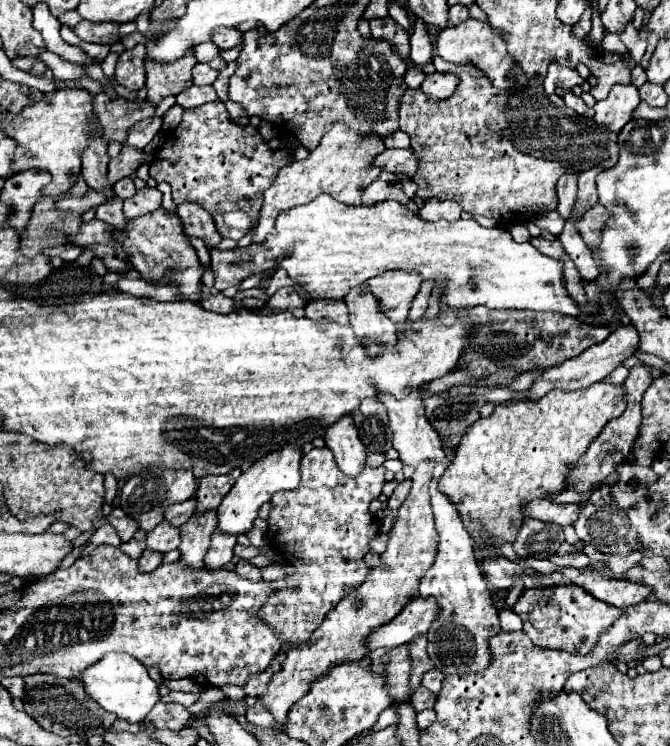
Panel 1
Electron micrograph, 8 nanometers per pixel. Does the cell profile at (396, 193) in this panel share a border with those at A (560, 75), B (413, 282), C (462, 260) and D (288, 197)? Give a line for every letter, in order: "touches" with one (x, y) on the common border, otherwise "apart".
A: apart
B: apart
C: touches (386, 200)
D: touches (369, 183)

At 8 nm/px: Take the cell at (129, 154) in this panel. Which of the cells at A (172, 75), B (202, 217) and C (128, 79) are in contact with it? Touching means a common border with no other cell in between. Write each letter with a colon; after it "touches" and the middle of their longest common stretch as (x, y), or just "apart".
A: apart
B: apart
C: apart

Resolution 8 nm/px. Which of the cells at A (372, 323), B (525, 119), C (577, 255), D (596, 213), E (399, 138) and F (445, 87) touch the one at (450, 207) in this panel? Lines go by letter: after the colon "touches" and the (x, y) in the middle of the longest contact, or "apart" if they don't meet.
A: apart
B: touches (446, 199)
C: apart
D: apart
E: apart
F: apart

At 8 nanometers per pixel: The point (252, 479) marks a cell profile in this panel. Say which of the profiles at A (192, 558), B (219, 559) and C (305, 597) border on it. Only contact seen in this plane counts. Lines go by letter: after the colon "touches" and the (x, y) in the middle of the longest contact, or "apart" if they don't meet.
A: touches (215, 519)
B: touches (225, 533)
C: touches (296, 486)

